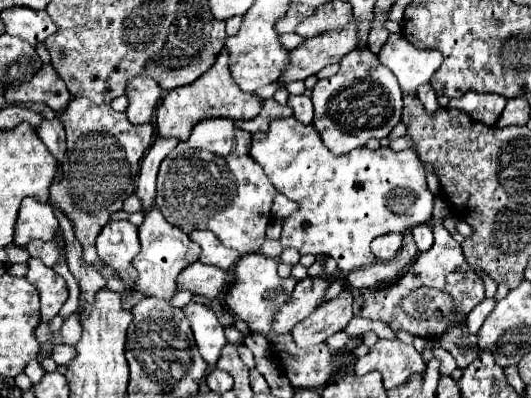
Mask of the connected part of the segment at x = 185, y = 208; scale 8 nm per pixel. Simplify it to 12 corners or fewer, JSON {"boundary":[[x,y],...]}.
{"boundary":[[199,121],[159,167],[171,225],[241,255],[277,195],[251,133]]}

